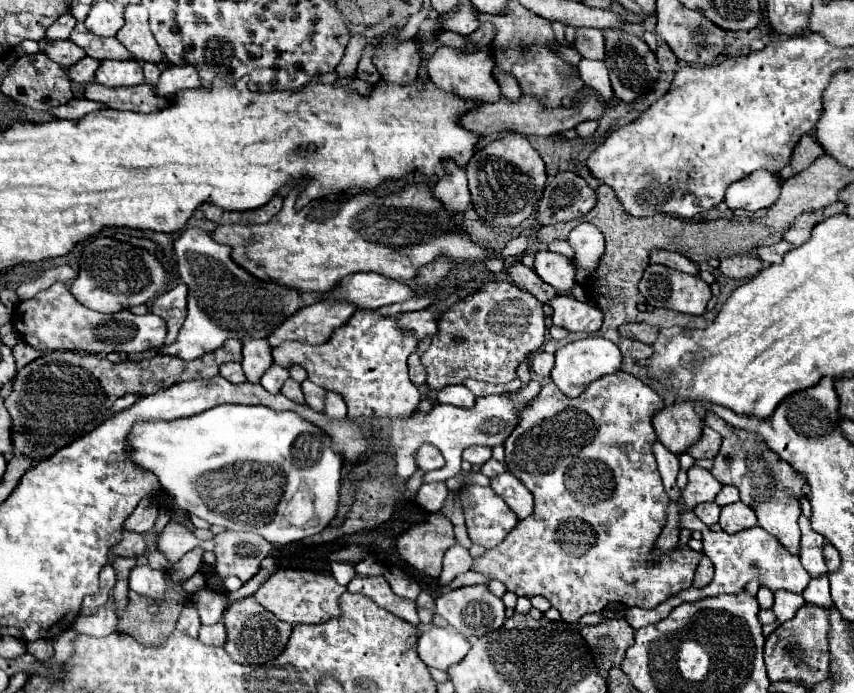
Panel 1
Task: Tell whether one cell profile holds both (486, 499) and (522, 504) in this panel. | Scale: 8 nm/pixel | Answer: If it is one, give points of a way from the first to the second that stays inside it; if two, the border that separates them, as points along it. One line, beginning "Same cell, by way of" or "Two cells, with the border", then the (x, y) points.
Two cells, with the border (490, 485), (490, 488), (506, 502), (510, 510), (519, 519)

